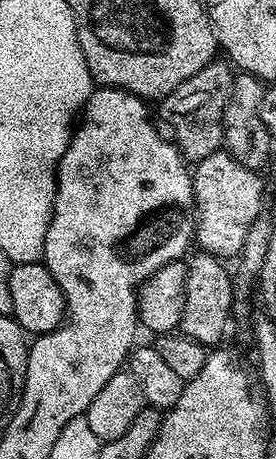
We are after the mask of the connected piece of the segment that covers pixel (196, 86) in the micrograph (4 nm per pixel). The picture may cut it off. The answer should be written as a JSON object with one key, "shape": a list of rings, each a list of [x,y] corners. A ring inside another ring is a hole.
{"shape":[[[212,61],[205,65],[193,77],[189,77],[173,93],[161,100],[163,115],[169,126],[175,130],[174,142],[177,144],[183,158],[188,161],[198,161],[209,157],[224,146],[223,118],[229,105],[229,97],[233,93],[236,72],[227,61]]]}

